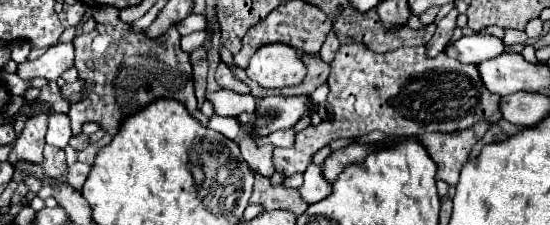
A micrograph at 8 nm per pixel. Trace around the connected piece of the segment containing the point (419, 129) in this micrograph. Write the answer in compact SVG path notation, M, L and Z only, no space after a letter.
M342 45L330 61L328 85L328 103L334 109L330 121L306 127L296 135L294 147L276 147L272 153L274 169L284 177L304 173L314 153L336 139L362 137L376 129L390 137L416 137L432 131L454 133L478 121L496 123L502 119L500 97L484 89L474 65L464 65L446 57L446 53L430 59L424 47L402 47L378 55L362 45Z

